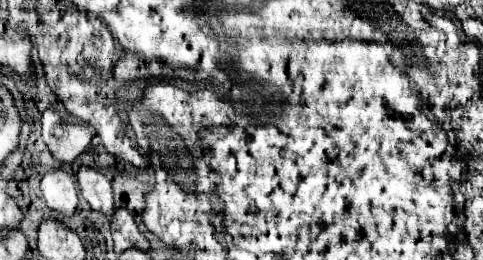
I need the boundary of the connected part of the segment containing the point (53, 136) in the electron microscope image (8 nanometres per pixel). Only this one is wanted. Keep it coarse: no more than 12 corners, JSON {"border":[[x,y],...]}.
{"border":[[42,113],[42,139],[56,161],[70,165],[88,151],[86,125]]}

